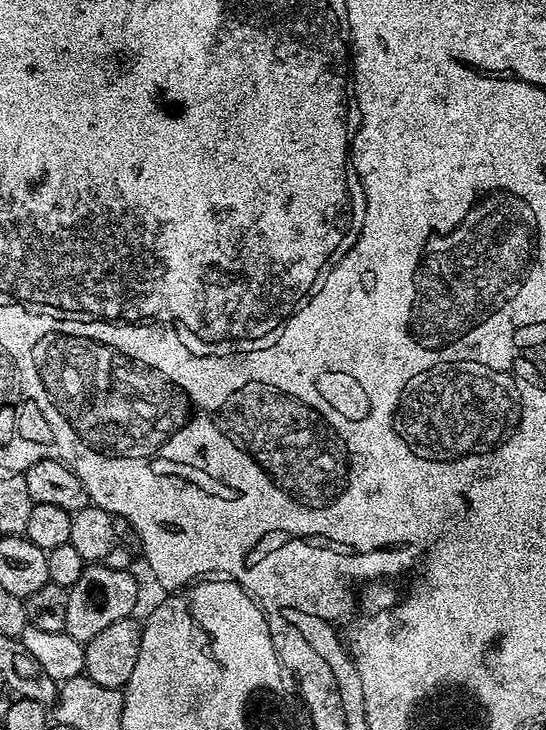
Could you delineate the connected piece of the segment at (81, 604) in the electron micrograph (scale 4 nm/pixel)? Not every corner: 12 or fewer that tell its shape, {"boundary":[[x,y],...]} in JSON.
{"boundary":[[89,563],[68,589],[63,631],[87,642],[129,619],[131,571]]}

